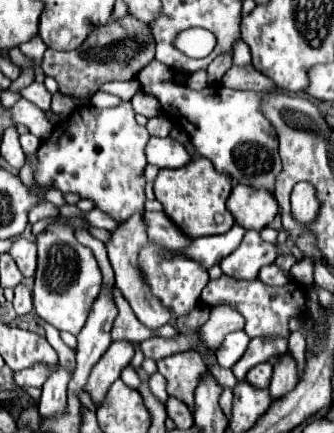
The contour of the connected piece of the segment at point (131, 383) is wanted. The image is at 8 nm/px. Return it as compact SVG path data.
M126 367L124 371L122 371L122 377L120 377L128 387L132 387L132 389L140 389L140 385L142 385L142 379L138 377L138 373L132 369L132 367Z

